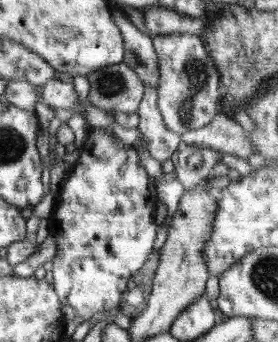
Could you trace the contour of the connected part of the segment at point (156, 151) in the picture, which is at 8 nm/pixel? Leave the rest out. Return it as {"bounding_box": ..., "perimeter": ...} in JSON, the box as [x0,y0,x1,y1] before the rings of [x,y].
{"bounding_box":[138,87,181,162],"perimeter":[[[145,87],[138,107],[138,129],[144,134],[146,147],[152,158],[165,162],[172,158],[181,141],[180,136],[167,129],[165,121],[158,110],[158,90],[153,87]]]}

